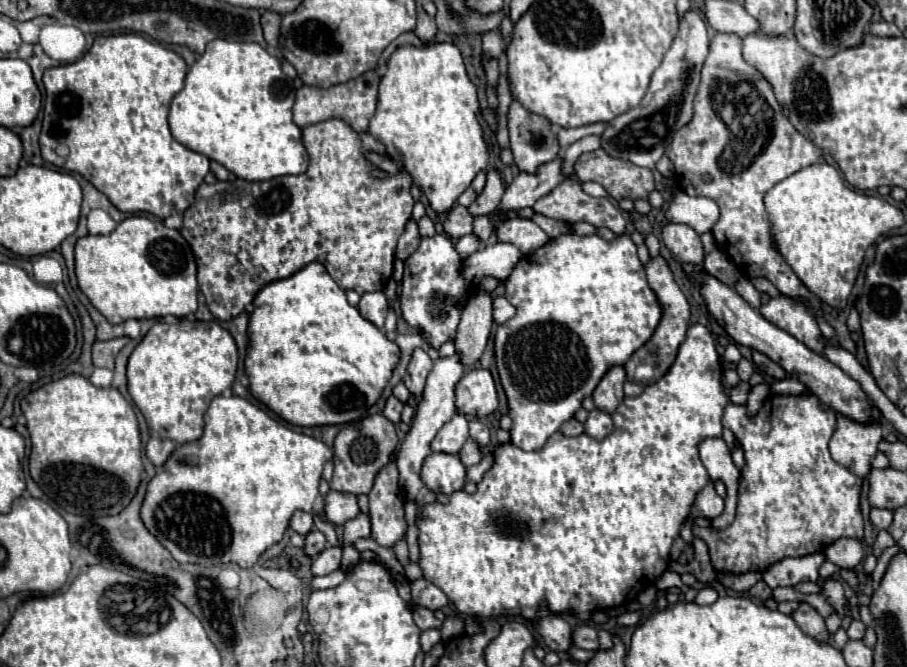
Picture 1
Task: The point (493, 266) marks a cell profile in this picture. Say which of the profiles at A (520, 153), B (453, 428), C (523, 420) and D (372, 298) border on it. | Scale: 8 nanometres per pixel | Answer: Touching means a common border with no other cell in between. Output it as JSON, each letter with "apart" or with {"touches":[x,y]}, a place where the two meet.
{"A":"apart","B":"apart","C":{"touches":[513,268]},"D":"apart"}

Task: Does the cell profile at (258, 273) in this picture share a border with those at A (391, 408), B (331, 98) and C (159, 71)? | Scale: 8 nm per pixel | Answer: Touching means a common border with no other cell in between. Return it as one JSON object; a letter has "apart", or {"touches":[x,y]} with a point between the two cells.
{"A":"apart","B":{"touches":[339,119]},"C":{"touches":[193,200]}}

